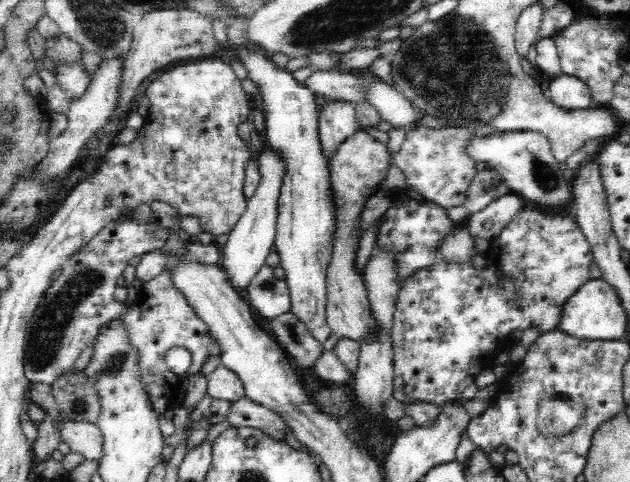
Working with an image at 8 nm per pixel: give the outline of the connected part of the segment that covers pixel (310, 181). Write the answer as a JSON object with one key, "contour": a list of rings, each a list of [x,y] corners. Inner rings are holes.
{"contour":[[[229,17],[229,45],[243,61],[253,83],[259,85],[265,105],[263,140],[284,160],[284,178],[278,199],[279,213],[274,239],[282,269],[285,270],[291,295],[291,312],[311,332],[316,342],[323,344],[332,334],[327,324],[327,269],[331,263],[332,243],[336,232],[336,206],[333,205],[329,166],[323,158],[318,134],[318,108],[313,93],[299,85],[293,74],[277,69],[271,59],[247,47],[243,41],[243,17]]]}

